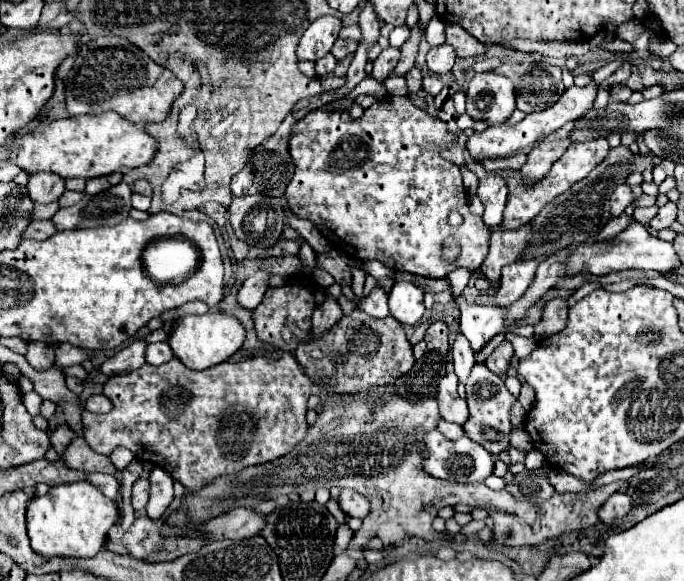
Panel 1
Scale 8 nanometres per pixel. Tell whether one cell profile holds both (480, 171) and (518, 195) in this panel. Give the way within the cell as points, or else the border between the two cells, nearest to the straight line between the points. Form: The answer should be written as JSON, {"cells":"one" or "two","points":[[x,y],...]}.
{"cells":"two","points":[[496,172],[496,174],[502,175],[507,180],[509,190],[507,204],[503,215],[504,219],[500,226]]}

